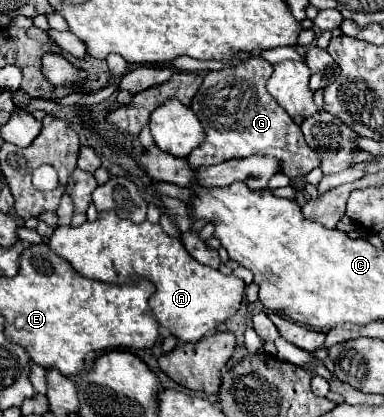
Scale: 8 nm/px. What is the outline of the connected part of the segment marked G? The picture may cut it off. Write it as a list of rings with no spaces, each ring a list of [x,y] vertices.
[[[255,55],[247,61],[239,61],[233,67],[211,71],[205,75],[203,85],[199,87],[191,103],[193,113],[207,133],[205,143],[191,151],[191,155],[187,157],[193,169],[237,157],[249,157],[255,153],[269,153],[279,157],[283,173],[289,179],[295,179],[295,175],[307,175],[309,171],[319,167],[315,161],[315,153],[309,151],[301,129],[297,129],[297,123],[265,89],[271,71],[273,65]]]

